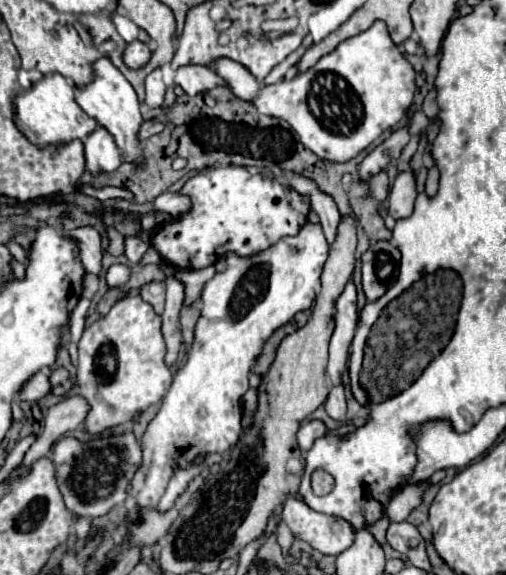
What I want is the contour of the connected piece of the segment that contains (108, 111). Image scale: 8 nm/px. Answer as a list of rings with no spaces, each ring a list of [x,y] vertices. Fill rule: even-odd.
[[[106,56],[98,58],[92,64],[92,72],[94,72],[92,82],[82,88],[76,88],[76,102],[82,106],[82,110],[90,118],[94,118],[98,124],[102,124],[114,136],[116,146],[126,152],[124,160],[136,162],[138,166],[142,166],[144,156],[142,156],[142,150],[138,144],[138,130],[142,126],[142,116],[140,116],[140,104],[138,104],[132,84],[122,76],[122,72]]]

